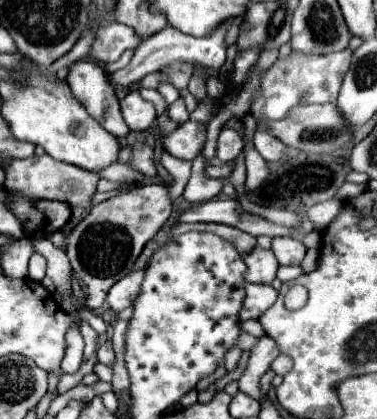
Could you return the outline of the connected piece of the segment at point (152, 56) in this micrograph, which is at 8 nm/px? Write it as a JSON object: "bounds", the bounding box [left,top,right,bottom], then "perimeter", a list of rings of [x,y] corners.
{"bounds":[109,19,233,85],"perimeter":[[[233,19],[223,21],[211,35],[205,35],[205,37],[193,37],[193,35],[185,35],[185,33],[173,29],[173,27],[165,27],[157,35],[151,35],[149,39],[143,39],[143,43],[135,49],[135,55],[133,55],[131,63],[125,69],[119,69],[113,75],[109,75],[109,79],[113,83],[119,83],[119,85],[131,85],[131,83],[143,79],[147,73],[161,71],[161,69],[169,67],[171,63],[177,63],[177,61],[219,69],[225,63],[225,53],[227,53],[225,37],[227,37],[227,31],[229,31],[231,23],[233,23]]]}

